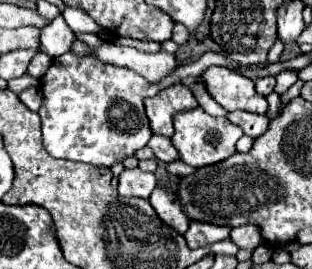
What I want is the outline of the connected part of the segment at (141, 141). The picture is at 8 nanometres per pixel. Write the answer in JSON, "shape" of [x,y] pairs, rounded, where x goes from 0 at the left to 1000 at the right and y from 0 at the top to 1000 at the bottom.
{"shape":[[[212,193],[173,216],[154,275],[128,297],[141,387],[122,424],[135,439],[135,520],[147,565],[173,587],[269,602],[314,625],[353,625],[359,610],[429,580],[429,565],[462,550],[487,513],[455,372],[519,342],[532,320],[564,312],[596,283],[641,283],[647,260],[679,238],[731,253],[756,245],[724,208],[667,193],[635,230],[571,245],[513,305],[474,305],[429,260],[321,230],[295,201],[250,208],[237,193]]]}

